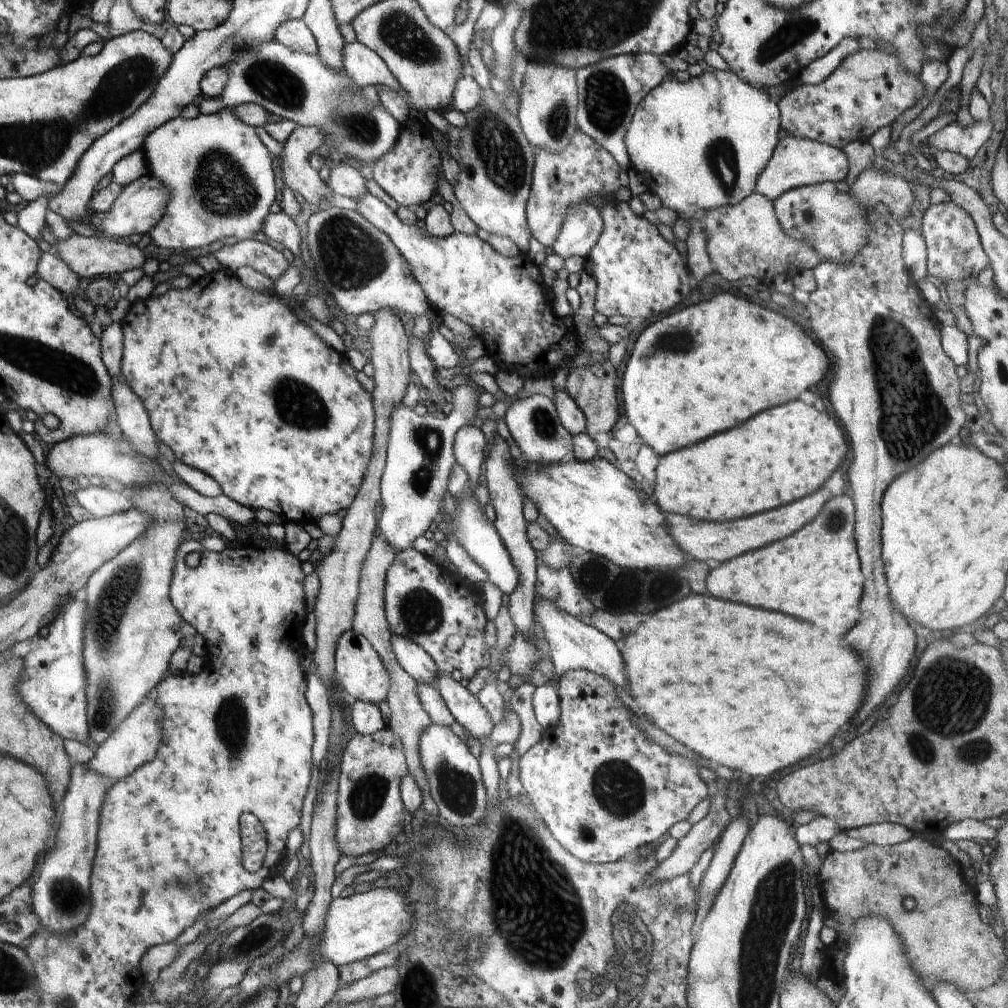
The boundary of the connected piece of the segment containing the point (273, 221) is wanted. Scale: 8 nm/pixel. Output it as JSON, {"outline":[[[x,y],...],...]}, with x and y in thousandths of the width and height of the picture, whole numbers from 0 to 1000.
{"outline":[[[269,211],[260,224],[260,230],[268,238],[284,244],[291,253],[297,252],[299,246],[299,235],[296,224],[283,211]]]}

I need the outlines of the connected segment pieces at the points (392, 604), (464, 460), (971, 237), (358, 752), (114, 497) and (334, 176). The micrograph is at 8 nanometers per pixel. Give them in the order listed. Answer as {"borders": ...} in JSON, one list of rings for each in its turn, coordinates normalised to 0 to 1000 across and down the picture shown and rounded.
{"borders":[[[[408,543],[393,549],[385,565],[382,607],[388,628],[415,639],[431,655],[436,667],[446,670],[449,665],[454,664],[459,672],[468,674],[477,665],[479,651],[483,647],[480,635],[483,612],[480,610],[479,599],[470,599],[468,591],[456,582],[455,570],[449,569],[433,556]]],[[[464,421],[452,432],[449,439],[449,452],[451,458],[458,462],[465,472],[465,484],[461,487],[469,488],[468,483],[474,479],[474,474],[480,466],[480,443],[482,431],[472,423]]],[[[944,200],[925,203],[912,220],[920,245],[920,268],[922,273],[938,281],[970,274],[981,262],[975,248],[966,218],[952,204]]],[[[384,721],[371,729],[351,728],[338,749],[332,832],[339,848],[355,850],[379,844],[400,822],[402,810],[396,779],[404,768],[396,731]]],[[[105,482],[79,484],[74,489],[77,499],[91,510],[91,513],[107,513],[114,509],[124,508],[131,503],[131,498],[126,490],[111,487]]],[[[327,164],[327,177],[323,182],[329,191],[337,192],[350,198],[357,198],[365,188],[362,178],[349,165]]]]}

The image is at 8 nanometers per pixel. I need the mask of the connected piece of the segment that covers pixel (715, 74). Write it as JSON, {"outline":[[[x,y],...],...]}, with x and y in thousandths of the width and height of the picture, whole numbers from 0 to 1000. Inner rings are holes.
{"outline":[[[702,69],[695,75],[683,77],[681,81],[674,81],[668,74],[661,75],[660,79],[637,99],[624,124],[620,136],[620,145],[627,168],[633,172],[633,175],[637,176],[637,183],[641,184],[641,188],[649,190],[655,196],[657,203],[667,207],[673,215],[680,215],[681,219],[686,218],[686,216],[694,217],[701,209],[711,205],[732,203],[749,190],[749,184],[753,174],[764,160],[774,140],[772,132],[775,129],[775,112],[771,101],[770,95],[764,97],[759,89],[737,81],[725,70]]]}

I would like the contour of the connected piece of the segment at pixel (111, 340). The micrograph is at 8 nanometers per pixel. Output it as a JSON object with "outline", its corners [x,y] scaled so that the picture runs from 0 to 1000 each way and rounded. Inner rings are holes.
{"outline":[[[110,320],[101,329],[101,360],[109,369],[111,379],[116,376],[121,369],[122,358],[122,331],[123,322],[121,320]]]}

